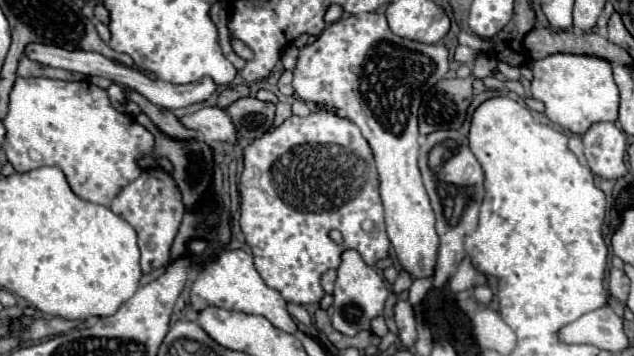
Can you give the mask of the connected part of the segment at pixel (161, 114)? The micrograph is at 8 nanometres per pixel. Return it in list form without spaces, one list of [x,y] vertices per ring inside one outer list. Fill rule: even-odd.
[[[130,92],[128,100],[136,102],[140,106],[140,110],[158,126],[158,130],[162,130],[166,136],[170,138],[196,138],[194,130],[188,130],[180,124],[180,120],[166,108],[154,106],[150,100],[146,100],[144,96],[140,96],[138,92]]]

